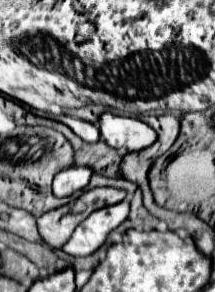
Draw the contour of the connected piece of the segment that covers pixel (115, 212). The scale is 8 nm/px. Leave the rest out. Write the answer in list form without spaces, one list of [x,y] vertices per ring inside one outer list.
[[[128,198],[122,200],[120,204],[100,208],[92,212],[70,236],[70,240],[62,246],[62,250],[70,256],[90,256],[94,254],[108,238],[112,230],[116,230],[130,212],[130,202]]]

